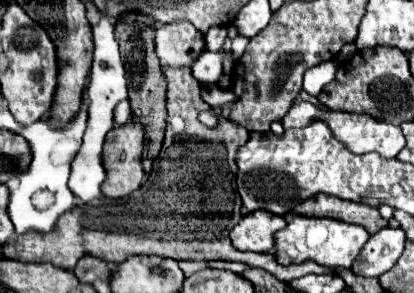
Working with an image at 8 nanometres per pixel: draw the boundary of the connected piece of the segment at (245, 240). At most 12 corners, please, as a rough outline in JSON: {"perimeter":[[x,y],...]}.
{"perimeter":[[256,210],[232,228],[232,244],[250,252],[274,252],[282,216]]}

